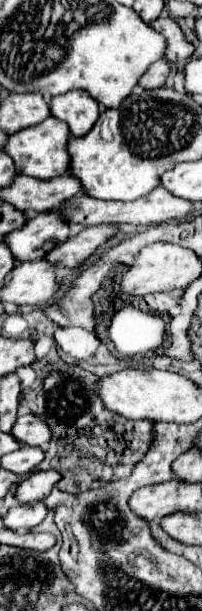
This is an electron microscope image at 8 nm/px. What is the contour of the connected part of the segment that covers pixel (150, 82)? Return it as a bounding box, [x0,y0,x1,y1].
[138,59,172,89]

